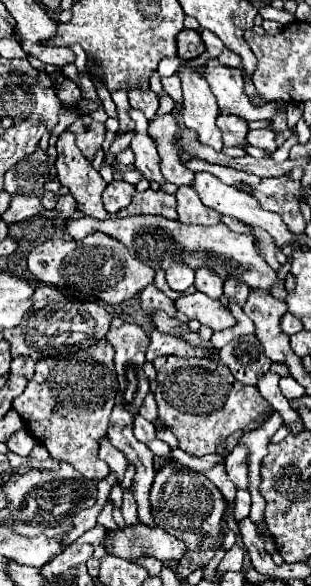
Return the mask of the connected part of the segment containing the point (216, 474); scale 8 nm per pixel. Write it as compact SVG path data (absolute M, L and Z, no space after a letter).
M219 464L219 466L215 466L215 468L211 468L211 470L207 470L205 472L205 476L221 490L221 494L225 496L225 500L227 500L227 514L223 516L223 530L221 530L221 538L225 536L225 530L227 530L227 520L229 520L229 512L233 510L233 506L235 506L235 494L237 494L237 490L235 490L235 486L233 486L233 482L227 478L227 474L225 474L225 468Z

